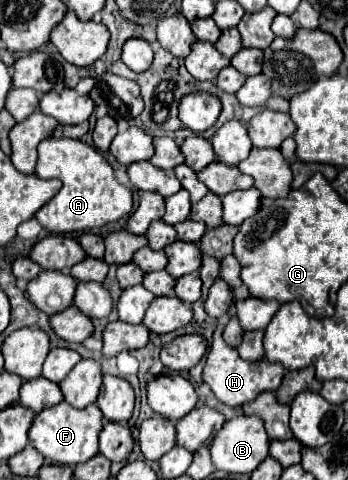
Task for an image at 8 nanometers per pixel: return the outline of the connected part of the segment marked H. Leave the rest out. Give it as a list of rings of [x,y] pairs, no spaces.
[[[219,326],[213,334],[213,344],[210,346],[205,368],[203,368],[203,382],[209,384],[209,388],[217,396],[217,400],[227,406],[243,406],[245,402],[253,400],[261,392],[277,392],[277,388],[283,382],[285,368],[281,364],[271,364],[271,362],[269,364],[267,362],[251,364],[251,362],[239,358],[237,350],[227,346],[225,340],[221,338],[221,332],[223,332],[223,328]]]

